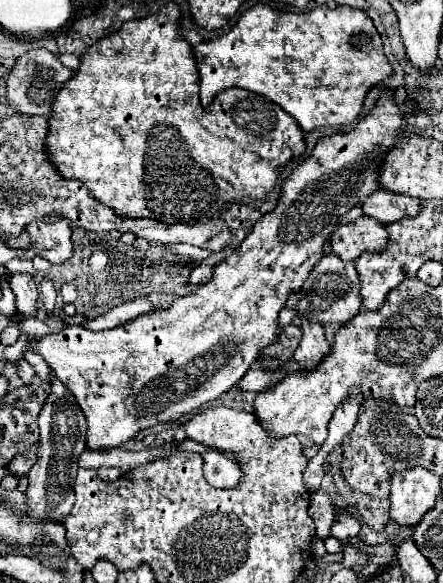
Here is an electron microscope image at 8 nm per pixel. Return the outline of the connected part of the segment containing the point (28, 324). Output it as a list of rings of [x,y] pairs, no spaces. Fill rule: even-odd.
[[[27,317],[23,321],[23,333],[27,333],[31,341],[35,341],[35,339],[41,339],[43,335],[47,335],[49,327],[43,321],[39,321],[37,317]]]

